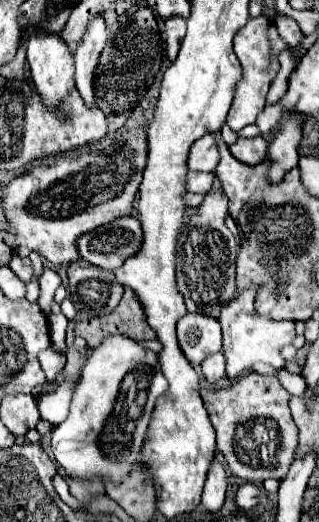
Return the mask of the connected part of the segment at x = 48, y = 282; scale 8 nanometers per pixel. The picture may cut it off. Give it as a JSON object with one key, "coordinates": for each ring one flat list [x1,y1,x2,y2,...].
{"coordinates":[[44,268,38,282,40,289,42,289,42,295,40,295,40,299,38,299,38,305,40,305,40,309,48,315,48,313,50,313,50,303,52,303,52,297,54,297,56,289,60,287,62,279,60,279,60,275,58,275,56,271]]}

